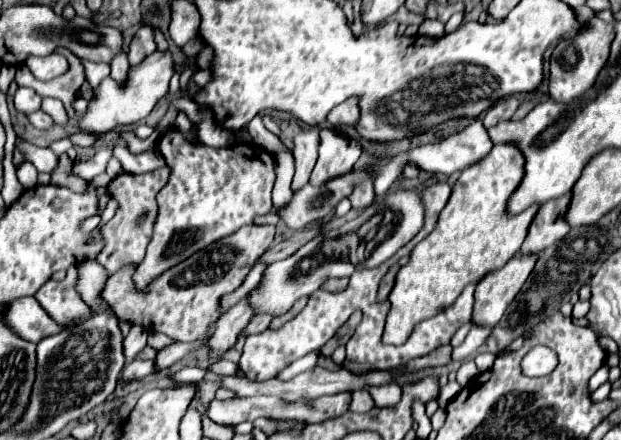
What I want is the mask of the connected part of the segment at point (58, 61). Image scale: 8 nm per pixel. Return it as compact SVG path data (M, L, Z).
M48 54L48 56L28 56L26 66L30 68L30 72L34 74L34 78L38 80L54 80L56 76L62 76L68 72L70 64L66 60L66 56L62 54Z

